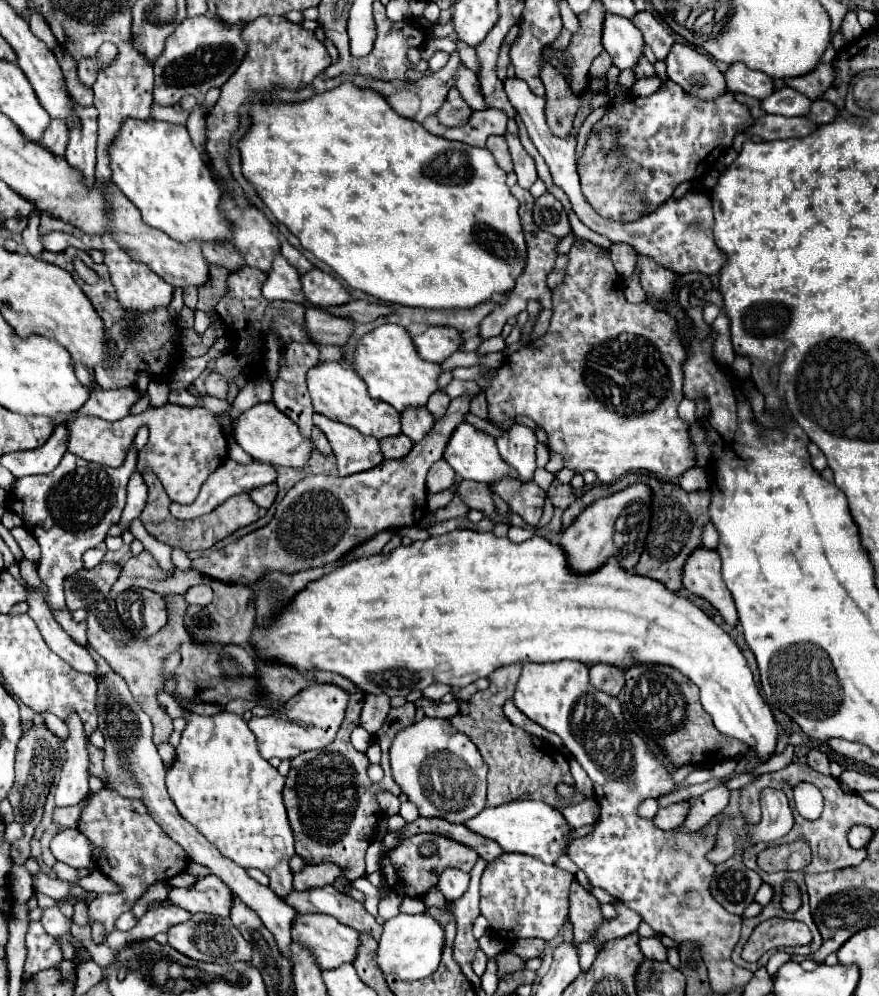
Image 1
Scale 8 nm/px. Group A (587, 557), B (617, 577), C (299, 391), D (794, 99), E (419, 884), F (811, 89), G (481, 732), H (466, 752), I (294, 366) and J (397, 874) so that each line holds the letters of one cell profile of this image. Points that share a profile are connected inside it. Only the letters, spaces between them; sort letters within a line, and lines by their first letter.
A
B
C I
D
E J
F
G
H

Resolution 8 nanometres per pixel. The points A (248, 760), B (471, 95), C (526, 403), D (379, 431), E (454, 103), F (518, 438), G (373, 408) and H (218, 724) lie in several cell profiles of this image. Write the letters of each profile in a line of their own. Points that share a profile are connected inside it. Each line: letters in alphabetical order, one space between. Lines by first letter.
A H
B
C
D G
E
F

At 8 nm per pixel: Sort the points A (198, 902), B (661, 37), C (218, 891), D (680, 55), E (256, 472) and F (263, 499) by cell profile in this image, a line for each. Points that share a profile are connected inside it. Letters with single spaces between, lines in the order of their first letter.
A C
B
D
E
F

